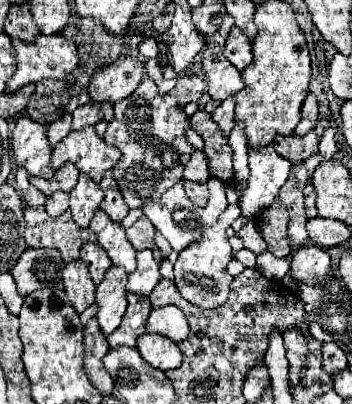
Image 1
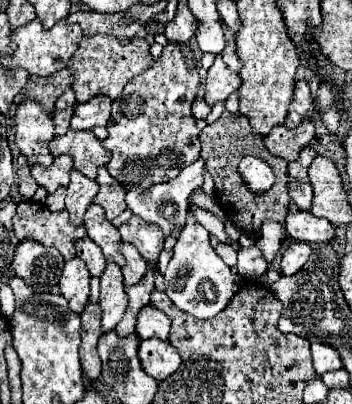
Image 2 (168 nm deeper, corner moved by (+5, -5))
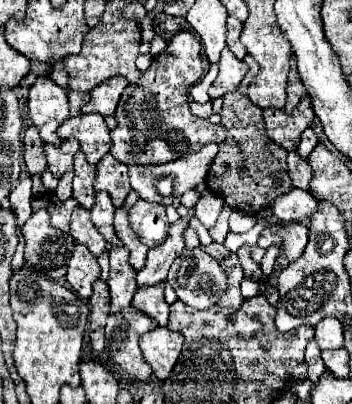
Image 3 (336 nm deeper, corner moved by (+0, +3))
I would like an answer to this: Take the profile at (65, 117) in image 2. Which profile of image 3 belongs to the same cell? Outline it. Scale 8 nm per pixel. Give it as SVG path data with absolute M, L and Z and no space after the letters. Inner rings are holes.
M70 92L70 116L78 116L80 114L80 108L88 102L90 94L88 92Z

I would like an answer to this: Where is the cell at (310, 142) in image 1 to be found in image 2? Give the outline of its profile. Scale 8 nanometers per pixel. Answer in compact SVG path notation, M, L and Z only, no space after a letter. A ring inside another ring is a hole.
M305 120L303 124L299 124L297 128L289 130L285 126L275 126L269 136L265 136L265 146L273 156L279 156L287 162L297 160L297 156L301 154L301 148L309 146L309 142L315 136L315 128L311 120Z

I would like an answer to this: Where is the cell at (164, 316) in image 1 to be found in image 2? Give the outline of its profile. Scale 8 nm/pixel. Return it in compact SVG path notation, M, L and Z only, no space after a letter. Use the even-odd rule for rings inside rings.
M145 306L137 316L137 336L139 338L159 338L169 340L171 320L161 310L153 306Z

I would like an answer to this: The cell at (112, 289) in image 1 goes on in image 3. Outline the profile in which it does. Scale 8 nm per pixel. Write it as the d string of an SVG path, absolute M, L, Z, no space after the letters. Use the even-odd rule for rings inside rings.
M114 246L110 250L110 276L108 276L108 286L110 286L110 298L112 298L112 312L120 312L130 306L132 296L136 292L134 276L136 270L128 262L128 250L124 246Z

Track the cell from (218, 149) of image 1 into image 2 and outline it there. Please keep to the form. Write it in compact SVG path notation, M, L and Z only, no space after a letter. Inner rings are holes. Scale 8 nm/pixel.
M225 110L223 116L217 122L213 122L213 124L209 124L209 126L205 126L201 130L199 140L203 144L201 158L205 160L205 166L211 172L213 180L215 180L215 198L217 198L219 206L225 210L227 218L241 232L245 232L251 238L257 238L265 220L275 220L275 222L281 222L281 224L285 222L285 216L289 212L287 162L283 158L275 158L275 156L269 154L269 150L263 144L263 136L259 136L259 134L255 134L251 130L251 124L249 124L249 120L243 114L229 114ZM245 154L253 154L253 156L263 158L275 170L277 180L275 180L273 188L269 190L269 194L267 192L265 194L253 194L253 192L249 192L247 184L239 176L237 166L241 162L241 156L245 156Z

